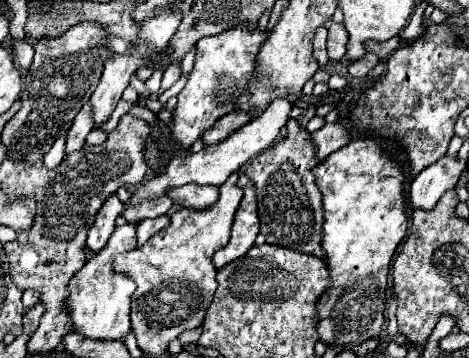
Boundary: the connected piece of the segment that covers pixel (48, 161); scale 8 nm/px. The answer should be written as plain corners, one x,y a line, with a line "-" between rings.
66,132
66,134
60,134
60,136
54,140
50,152
44,156
44,166
54,168
58,162
62,162
64,152
66,152
66,150
64,150
64,148
66,148
66,136
68,136
68,132

